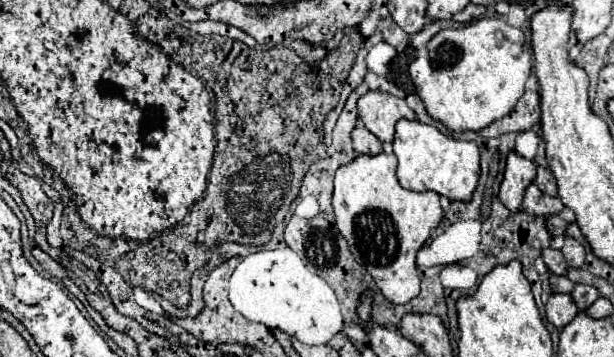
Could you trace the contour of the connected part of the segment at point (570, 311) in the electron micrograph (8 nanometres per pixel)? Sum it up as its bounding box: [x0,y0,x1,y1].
[545,294,579,328]

